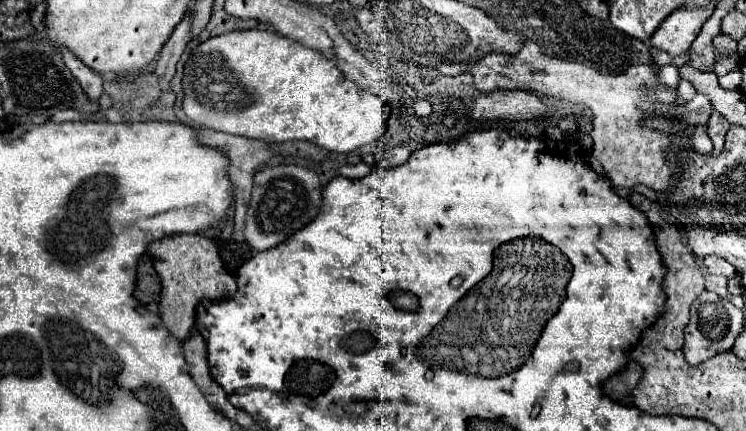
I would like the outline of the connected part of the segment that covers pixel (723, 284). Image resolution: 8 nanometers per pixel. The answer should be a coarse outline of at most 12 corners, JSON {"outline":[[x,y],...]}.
{"outline":[[705,274],[705,290],[729,298],[725,276]]}

